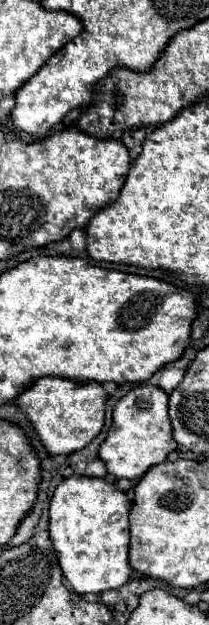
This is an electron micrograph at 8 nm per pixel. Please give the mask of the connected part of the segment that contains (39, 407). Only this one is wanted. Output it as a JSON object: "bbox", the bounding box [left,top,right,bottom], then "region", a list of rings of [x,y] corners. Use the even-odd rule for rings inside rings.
{"bbox":[16,377,106,455],"region":[[[42,377],[16,399],[16,407],[28,417],[44,449],[56,455],[70,455],[84,449],[104,427],[106,393],[100,383],[78,383],[60,377]]]}

